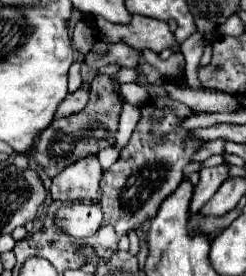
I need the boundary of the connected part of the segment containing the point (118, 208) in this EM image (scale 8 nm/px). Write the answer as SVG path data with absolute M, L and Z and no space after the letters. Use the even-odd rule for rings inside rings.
M163 107L159 111L163 115L153 115L153 109L143 109L129 145L121 151L111 169L103 173L103 221L99 231L87 239L87 243L99 251L99 255L111 255L123 235L137 229L145 219L151 219L157 213L163 199L183 181L183 167L193 161L193 155L201 147L207 145L207 141L201 141L183 129L183 119L173 109Z

